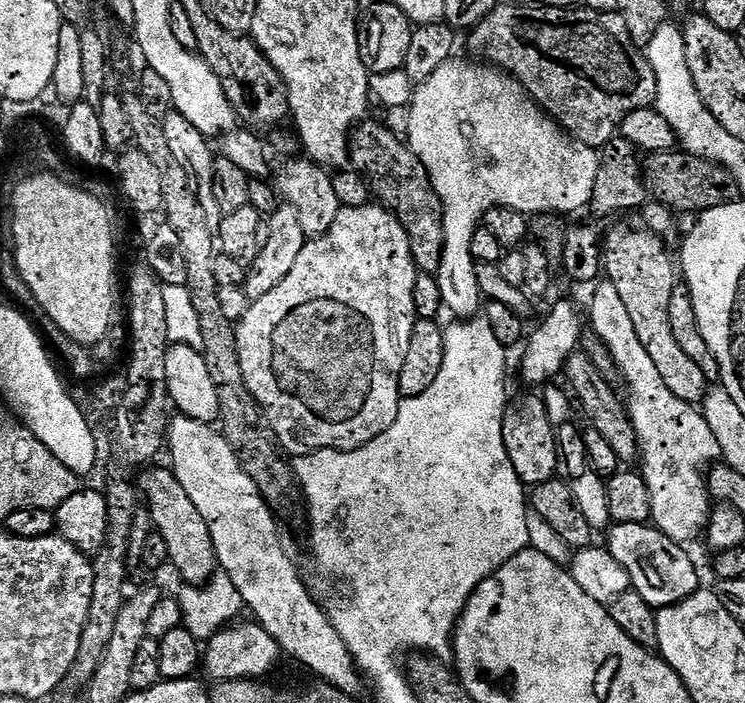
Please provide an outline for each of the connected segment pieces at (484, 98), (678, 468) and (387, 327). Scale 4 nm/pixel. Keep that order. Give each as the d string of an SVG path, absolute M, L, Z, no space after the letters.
M453 58L447 60L426 82L422 82L412 93L411 105L407 109L408 114L408 137L406 143L411 148L412 153L419 158L422 166L430 174L430 182L438 194L438 198L444 207L444 249L442 250L442 262L438 270L434 273L438 282L438 290L442 290L442 302L447 311L452 311L456 318L472 318L481 311L482 297L478 290L478 278L476 277L476 264L472 259L472 235L476 229L481 227L484 216L491 208L513 208L525 214L539 214L550 212L553 214L565 214L564 212L576 212L579 208L587 209L592 200L592 190L594 188L594 178L596 177L596 166L598 156L593 149L581 147L577 144L527 92L524 87L512 79L503 71L492 66L485 66L483 63L467 64L464 60Z
M607 282L597 283L595 288L586 316L592 319L591 331L608 348L619 375L624 375L628 383L626 407L635 429L639 457L645 462L640 472L652 495L651 523L671 540L692 540L708 527L710 497L703 472L722 458L721 447L703 413L666 390L662 374L658 374L650 354L634 334L634 322L630 322L618 290Z
M372 202L362 205L361 208L341 207L328 233L304 243L302 254L298 254L290 274L286 274L286 278L282 278L282 282L278 282L278 286L274 286L270 294L251 301L247 305L249 308L245 310L244 317L240 321L238 319L235 321L238 362L241 363L244 384L262 409L263 415L268 417L277 442L289 457L303 458L325 450L361 448L363 444L369 444L375 436L382 435L396 421L402 399L400 395L402 362L406 362L406 350L410 350L410 334L414 334L414 326L418 319L414 306L414 282L417 275L418 269L410 254L410 238L400 225L399 218L392 215L387 208Z

